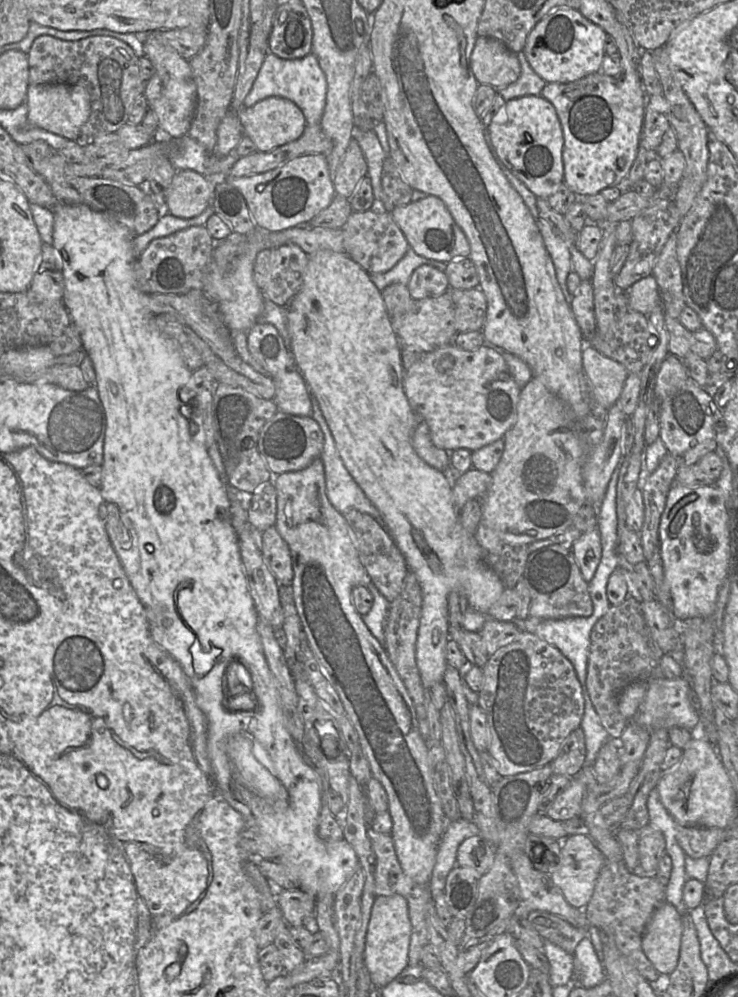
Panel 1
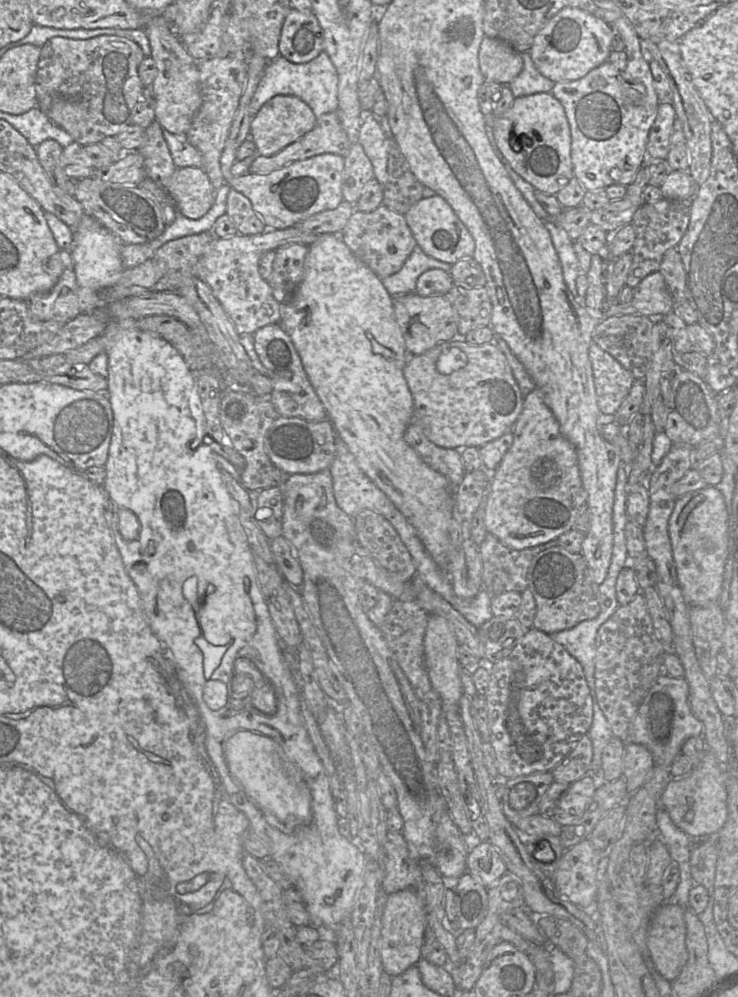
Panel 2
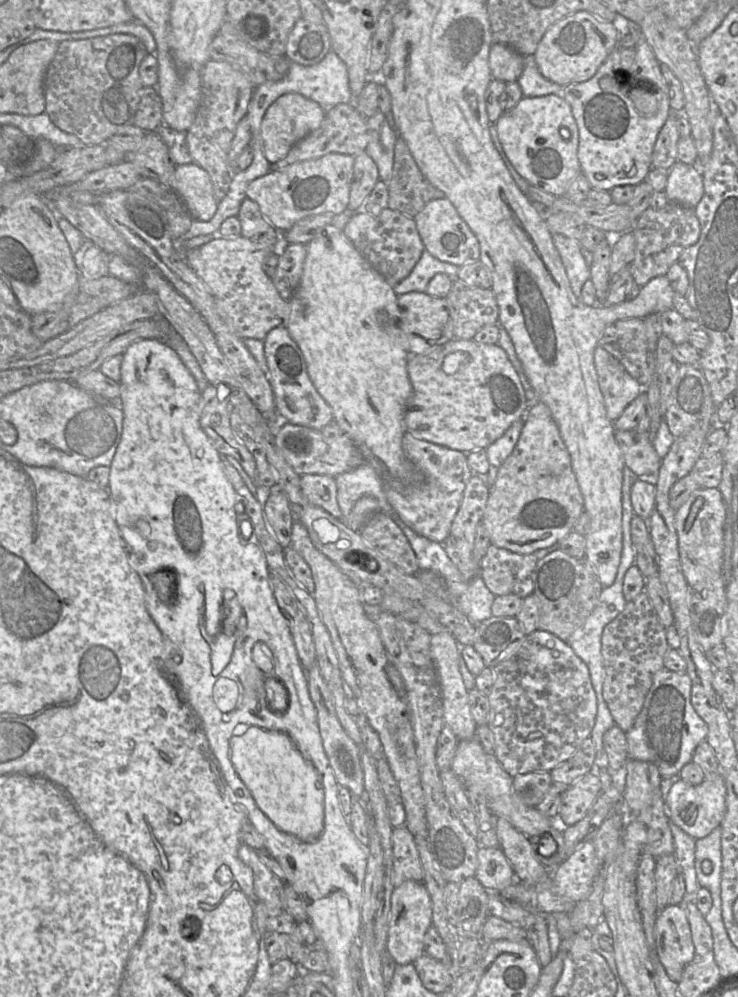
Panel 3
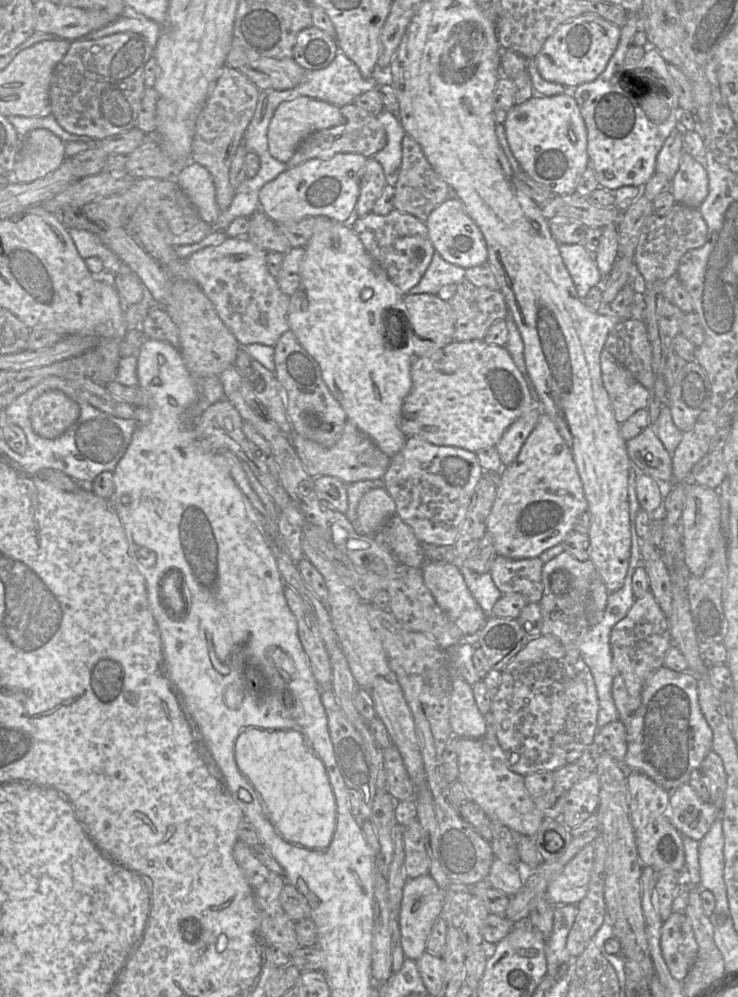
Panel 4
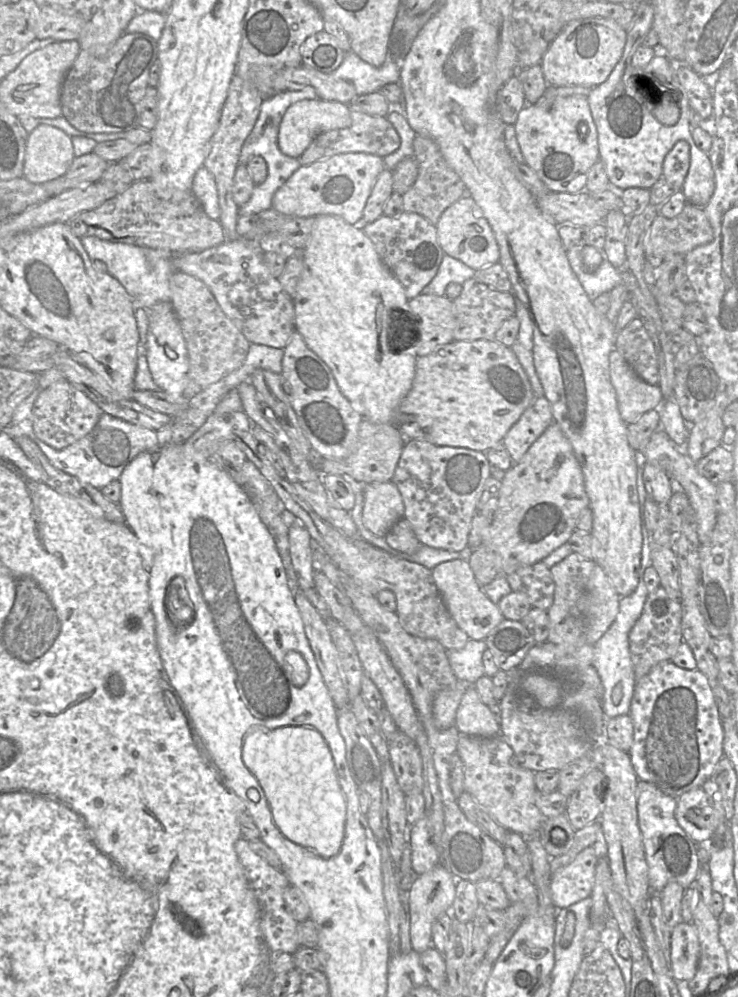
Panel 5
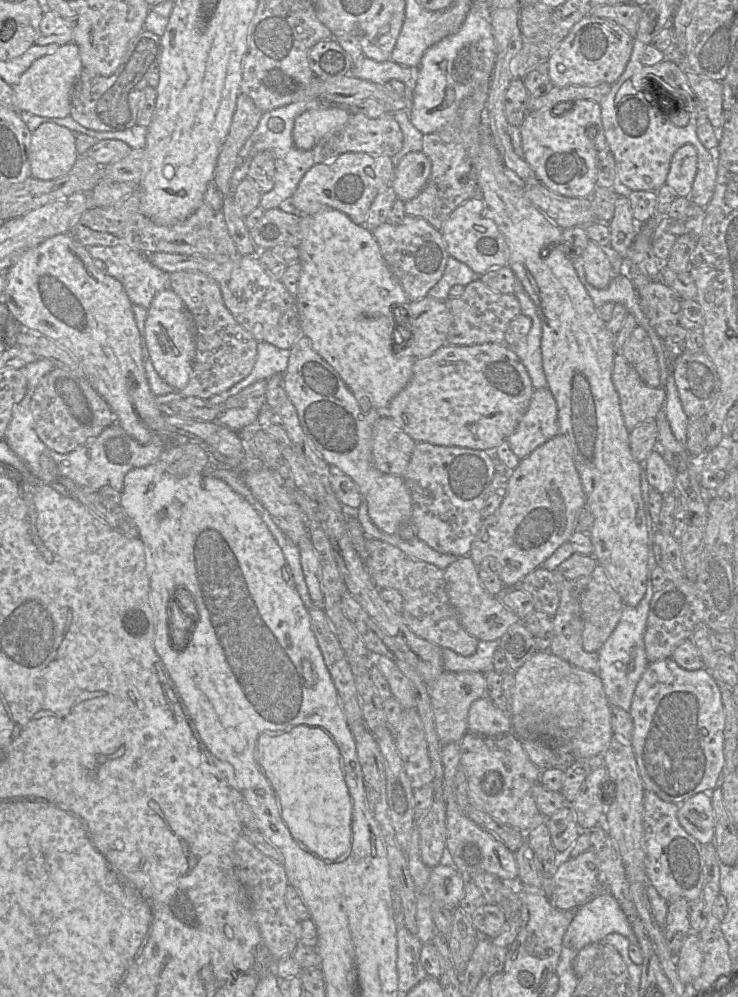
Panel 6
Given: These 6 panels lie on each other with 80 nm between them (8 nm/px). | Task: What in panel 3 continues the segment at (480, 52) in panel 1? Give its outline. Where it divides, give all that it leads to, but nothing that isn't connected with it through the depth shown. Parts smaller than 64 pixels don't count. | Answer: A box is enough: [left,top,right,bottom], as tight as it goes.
[489,42,524,82]

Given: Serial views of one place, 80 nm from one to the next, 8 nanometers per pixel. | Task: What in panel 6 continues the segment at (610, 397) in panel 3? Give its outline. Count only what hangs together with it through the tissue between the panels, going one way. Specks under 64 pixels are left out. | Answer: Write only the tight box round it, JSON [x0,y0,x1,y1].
[612,354,666,432]

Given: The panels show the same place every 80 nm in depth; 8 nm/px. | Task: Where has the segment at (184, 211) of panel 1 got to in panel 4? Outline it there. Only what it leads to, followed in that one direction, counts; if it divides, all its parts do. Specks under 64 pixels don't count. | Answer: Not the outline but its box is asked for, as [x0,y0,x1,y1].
[176,162,220,225]

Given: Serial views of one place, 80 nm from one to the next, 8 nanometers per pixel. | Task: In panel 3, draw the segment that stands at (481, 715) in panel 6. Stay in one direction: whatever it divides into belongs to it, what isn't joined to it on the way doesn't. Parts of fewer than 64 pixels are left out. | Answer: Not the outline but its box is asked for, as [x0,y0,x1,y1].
[430,629,478,740]

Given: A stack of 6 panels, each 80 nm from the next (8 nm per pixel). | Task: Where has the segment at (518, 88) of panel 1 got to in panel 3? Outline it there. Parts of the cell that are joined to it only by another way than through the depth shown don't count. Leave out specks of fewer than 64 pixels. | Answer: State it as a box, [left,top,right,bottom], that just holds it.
[517,55,563,97]

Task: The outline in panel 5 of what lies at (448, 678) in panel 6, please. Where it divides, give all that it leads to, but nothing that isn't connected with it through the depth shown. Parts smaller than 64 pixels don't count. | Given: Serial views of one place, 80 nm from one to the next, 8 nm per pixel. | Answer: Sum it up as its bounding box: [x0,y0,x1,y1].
[433,681,471,729]

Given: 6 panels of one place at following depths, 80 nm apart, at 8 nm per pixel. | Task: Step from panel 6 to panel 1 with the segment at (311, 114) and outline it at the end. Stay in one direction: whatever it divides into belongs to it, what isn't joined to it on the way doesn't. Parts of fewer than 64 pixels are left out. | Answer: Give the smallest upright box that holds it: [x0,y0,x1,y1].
[235,97,306,152]

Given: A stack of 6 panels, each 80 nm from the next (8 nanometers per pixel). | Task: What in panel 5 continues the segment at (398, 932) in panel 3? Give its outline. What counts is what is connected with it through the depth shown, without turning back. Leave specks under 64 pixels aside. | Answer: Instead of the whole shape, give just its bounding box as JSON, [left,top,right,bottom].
[409,865,457,954]

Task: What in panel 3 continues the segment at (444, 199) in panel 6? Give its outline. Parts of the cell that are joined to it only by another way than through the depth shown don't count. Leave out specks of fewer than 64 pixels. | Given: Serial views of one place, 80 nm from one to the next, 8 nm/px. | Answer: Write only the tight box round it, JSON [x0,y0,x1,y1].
[388,136,436,217]

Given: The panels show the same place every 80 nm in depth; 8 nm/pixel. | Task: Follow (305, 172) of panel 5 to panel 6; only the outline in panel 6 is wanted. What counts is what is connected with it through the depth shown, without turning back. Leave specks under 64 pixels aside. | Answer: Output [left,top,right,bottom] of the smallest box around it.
[288,152,394,225]

